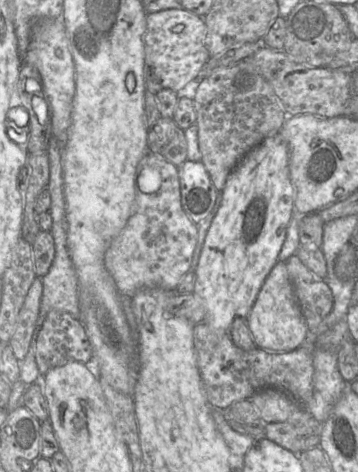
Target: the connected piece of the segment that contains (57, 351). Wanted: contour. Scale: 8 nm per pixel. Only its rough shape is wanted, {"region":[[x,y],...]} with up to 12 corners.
{"region":[[50,311],[37,337],[41,376],[93,352],[84,327]]}

